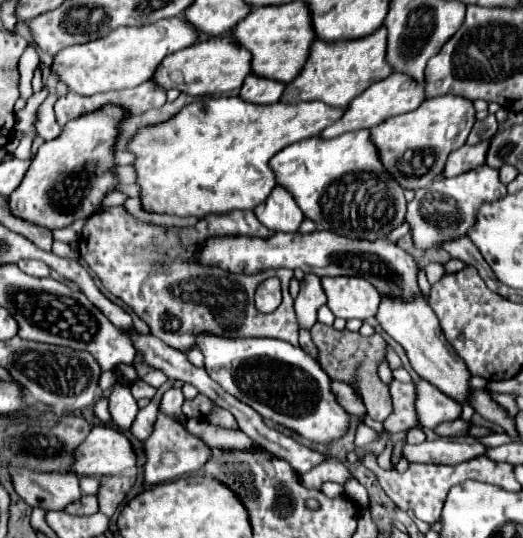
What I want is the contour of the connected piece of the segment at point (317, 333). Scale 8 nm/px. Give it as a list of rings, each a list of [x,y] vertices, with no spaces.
[[[316,323],[312,327],[312,339],[314,343],[318,345],[320,349],[320,365],[322,369],[332,377],[332,379],[338,379],[338,381],[344,381],[344,383],[352,383],[354,379],[358,381],[358,389],[360,389],[360,397],[366,405],[366,411],[372,419],[383,422],[386,419],[386,415],[390,415],[390,395],[388,395],[388,387],[380,381],[378,373],[376,373],[376,367],[378,363],[384,359],[386,351],[386,341],[376,333],[372,337],[362,337],[360,333],[352,333],[348,329],[344,331],[336,331],[334,327],[328,327],[328,325],[322,325],[322,323]]]

